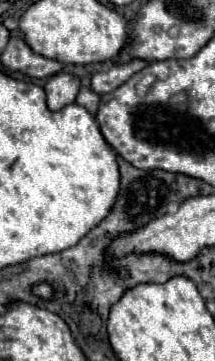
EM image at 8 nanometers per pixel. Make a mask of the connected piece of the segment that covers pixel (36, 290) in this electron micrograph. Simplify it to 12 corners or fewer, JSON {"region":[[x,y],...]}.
{"region":[[53,283],[33,285],[33,295],[55,299]]}

